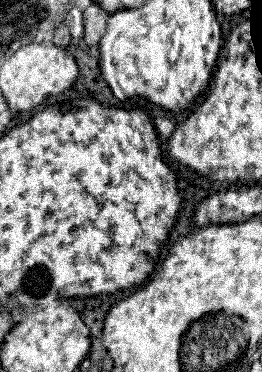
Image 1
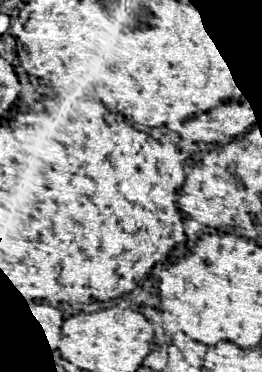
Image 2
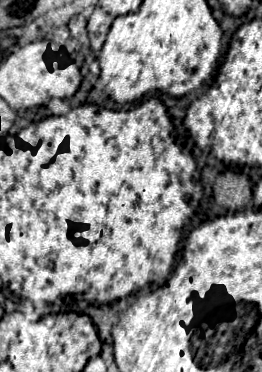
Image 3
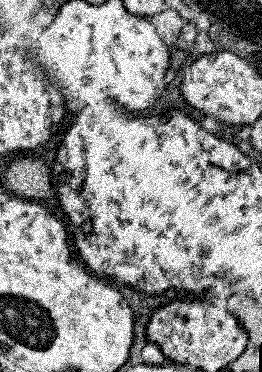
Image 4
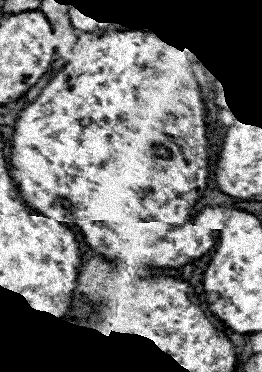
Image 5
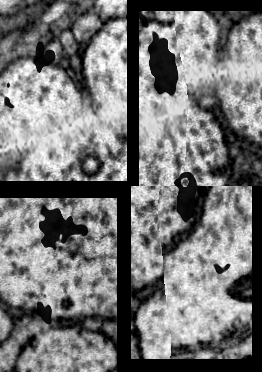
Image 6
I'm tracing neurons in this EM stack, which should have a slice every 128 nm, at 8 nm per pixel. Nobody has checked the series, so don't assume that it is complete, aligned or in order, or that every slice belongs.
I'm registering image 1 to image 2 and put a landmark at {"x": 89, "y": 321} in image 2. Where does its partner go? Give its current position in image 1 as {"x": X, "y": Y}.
{"x": 32, "y": 97}

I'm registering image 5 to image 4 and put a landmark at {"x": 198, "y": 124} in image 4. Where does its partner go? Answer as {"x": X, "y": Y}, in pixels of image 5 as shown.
{"x": 211, "y": 161}

